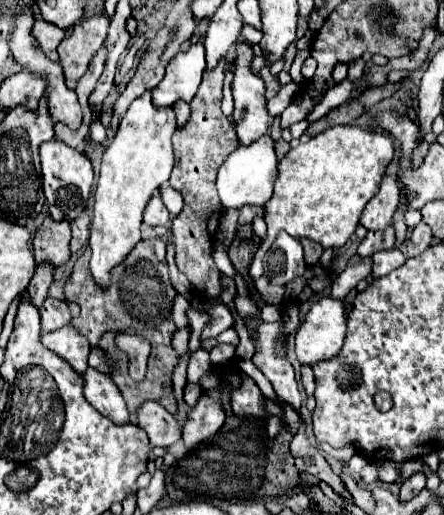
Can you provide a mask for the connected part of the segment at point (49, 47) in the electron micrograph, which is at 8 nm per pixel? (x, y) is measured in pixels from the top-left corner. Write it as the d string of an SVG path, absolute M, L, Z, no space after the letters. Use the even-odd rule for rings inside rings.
M38 19L32 27L32 35L38 39L42 51L52 59L58 61L58 45L60 41L66 37L66 31L62 31L60 27L54 27L54 23L46 23L44 19Z

